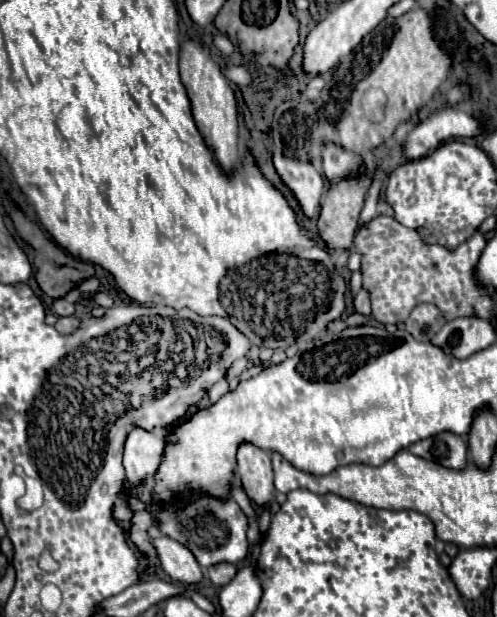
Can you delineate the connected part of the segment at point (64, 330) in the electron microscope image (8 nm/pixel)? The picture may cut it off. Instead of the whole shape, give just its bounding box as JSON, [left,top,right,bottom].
[55,317,79,335]

